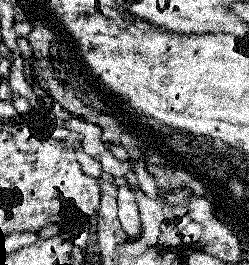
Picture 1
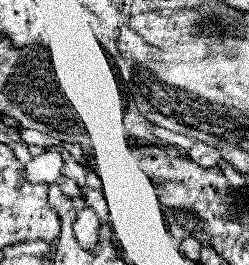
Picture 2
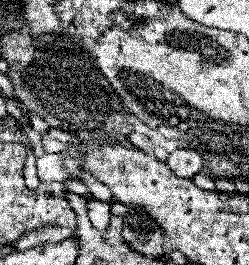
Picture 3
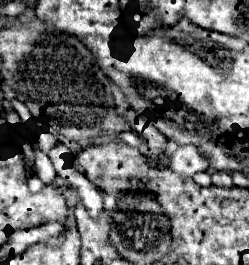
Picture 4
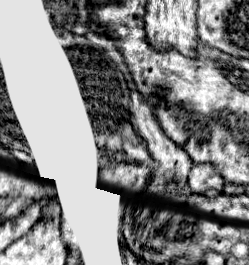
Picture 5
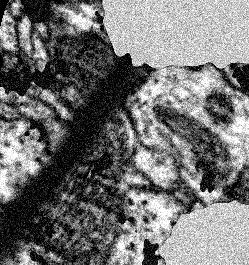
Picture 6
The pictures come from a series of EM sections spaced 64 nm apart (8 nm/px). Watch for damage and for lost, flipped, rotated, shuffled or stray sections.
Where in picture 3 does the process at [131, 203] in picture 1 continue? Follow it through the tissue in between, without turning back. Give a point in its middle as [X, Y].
[100, 214]

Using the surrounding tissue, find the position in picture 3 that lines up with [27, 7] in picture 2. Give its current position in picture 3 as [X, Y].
[39, 2]

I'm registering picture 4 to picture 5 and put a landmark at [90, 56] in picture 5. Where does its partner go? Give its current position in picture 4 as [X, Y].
[63, 51]

